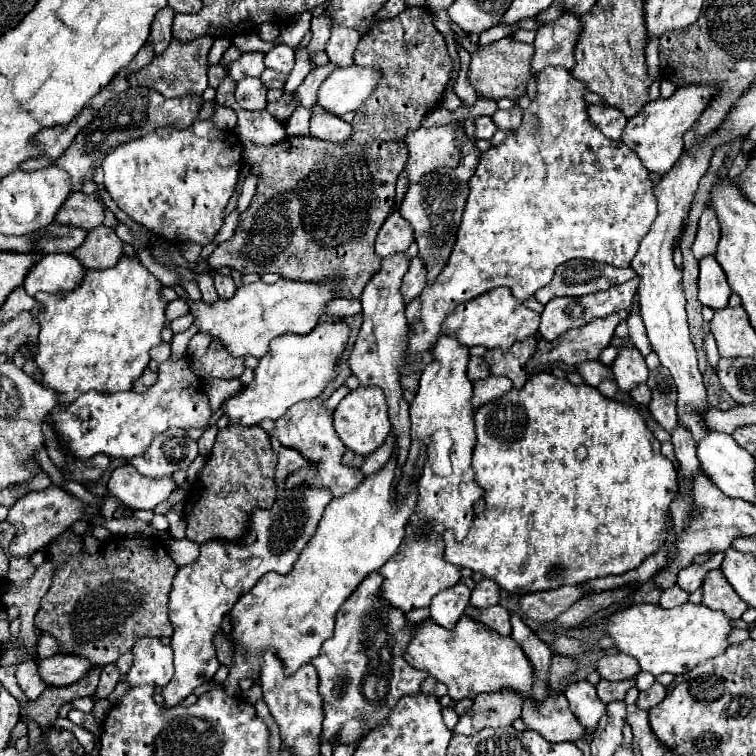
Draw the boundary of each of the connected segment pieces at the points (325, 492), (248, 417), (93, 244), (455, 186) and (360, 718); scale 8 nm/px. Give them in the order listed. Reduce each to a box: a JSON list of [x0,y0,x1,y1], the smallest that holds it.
[[163,486,333,708],[221,322,349,426],[73,226,123,268],[399,136,479,284],[311,572,429,746]]

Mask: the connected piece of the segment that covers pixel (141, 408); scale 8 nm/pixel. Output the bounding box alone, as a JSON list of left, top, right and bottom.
[49,360,211,460]

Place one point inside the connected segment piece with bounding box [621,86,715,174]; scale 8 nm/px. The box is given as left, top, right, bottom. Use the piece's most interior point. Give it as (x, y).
(656, 134)

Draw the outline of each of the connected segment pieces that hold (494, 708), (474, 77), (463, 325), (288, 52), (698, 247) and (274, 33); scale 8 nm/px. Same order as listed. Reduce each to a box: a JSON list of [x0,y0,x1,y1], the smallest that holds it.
[[453,692,523,734],[469,38,533,100],[441,288,539,350],[265,44,295,74],[693,206,721,260],[257,22,279,42]]

